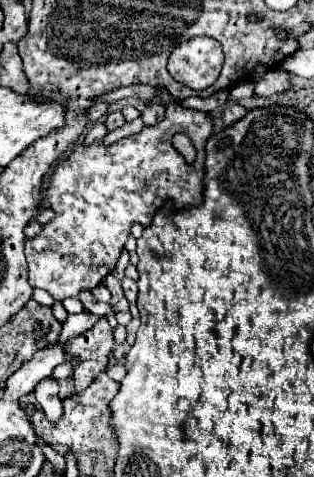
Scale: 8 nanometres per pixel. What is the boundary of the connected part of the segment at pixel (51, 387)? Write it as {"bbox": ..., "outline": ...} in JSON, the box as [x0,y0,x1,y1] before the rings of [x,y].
{"bbox":[35,377,63,421],"outline":[[[47,377],[43,379],[37,387],[35,387],[35,397],[37,403],[41,405],[41,409],[45,411],[49,421],[57,421],[63,415],[63,405],[59,399],[59,383],[55,377]]]}

